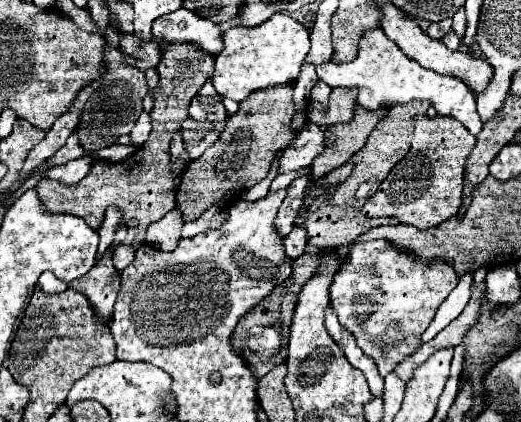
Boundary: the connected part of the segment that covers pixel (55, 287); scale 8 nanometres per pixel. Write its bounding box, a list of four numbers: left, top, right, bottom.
[40,273,68,295]

